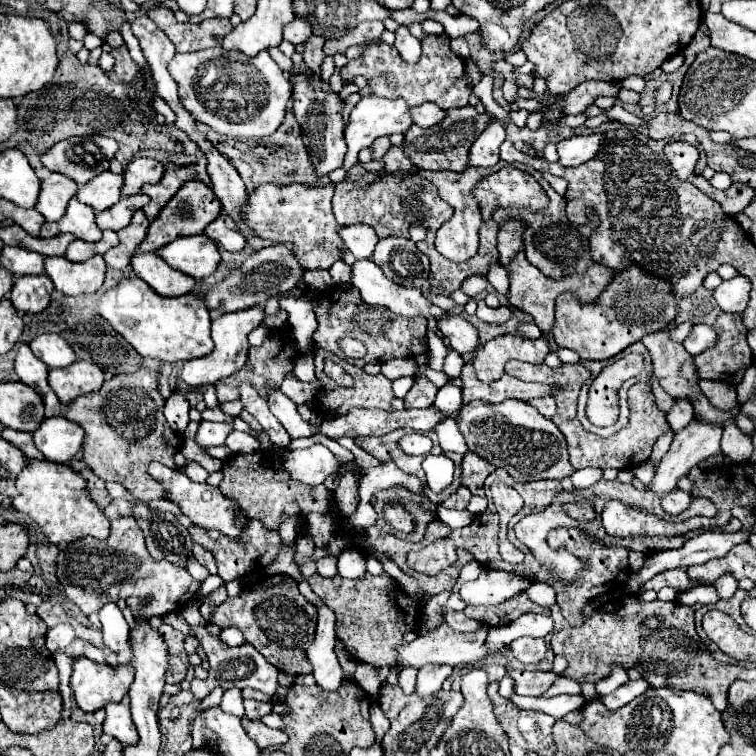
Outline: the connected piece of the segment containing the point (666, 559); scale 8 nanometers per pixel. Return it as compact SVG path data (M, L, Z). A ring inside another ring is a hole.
M742 525L736 533L720 533L720 531L706 531L692 539L688 539L680 549L658 551L646 559L644 566L638 571L640 585L643 586L650 577L658 571L674 569L674 567L692 567L706 563L710 559L722 557L732 549L732 545L746 543L748 537L754 533L750 525Z

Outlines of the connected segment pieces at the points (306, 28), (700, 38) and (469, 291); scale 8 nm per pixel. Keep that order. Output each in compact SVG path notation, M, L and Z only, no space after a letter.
M296 15L290 23L284 25L284 39L294 43L294 45L300 45L308 39L308 35L312 35L312 27L310 27L310 21Z
M700 21L700 27L696 31L696 35L692 37L692 41L688 43L688 47L684 49L684 55L698 55L700 51L706 51L710 47L710 31L708 27Z
M472 275L472 277L464 279L464 283L462 283L460 289L462 289L468 297L476 297L476 295L484 293L486 287L488 287L488 279L486 279L486 277L482 277L482 275Z

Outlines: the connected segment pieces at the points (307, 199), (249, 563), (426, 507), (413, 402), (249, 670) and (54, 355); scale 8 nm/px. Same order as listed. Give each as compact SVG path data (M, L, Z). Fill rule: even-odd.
M258 185L246 199L246 205L242 207L242 215L250 229L260 237L260 239L270 239L272 243L290 243L292 251L302 265L302 269L330 269L330 265L338 259L344 257L344 243L338 235L338 229L342 227L336 223L334 213L332 213L332 187L308 187L308 185Z
M252 519L250 521L250 527L248 531L244 531L244 539L240 539L240 543L232 543L232 539L228 537L218 537L218 539L210 539L206 529L200 529L200 527L192 527L190 529L190 535L196 543L200 543L204 549L212 551L214 553L214 559L218 563L218 575L224 579L224 583L230 583L242 575L248 575L252 571L258 569L258 565L264 569L268 567L280 553L280 547L282 540L277 531L272 529L266 529L266 527L260 521Z
M394 487L394 489L388 489L386 491L386 499L392 501L392 499L402 499L404 507L408 511L412 511L412 515L416 517L416 533L408 537L408 541L422 541L424 535L426 535L426 527L428 523L432 523L436 519L436 511L438 511L438 505L432 503L428 497L424 495L414 495L414 493L402 493L400 487Z
M420 365L418 369L418 375L416 375L416 385L406 393L404 397L404 405L408 409L414 409L414 407L430 407L434 403L434 397L438 393L438 389L422 375L422 371L426 369L428 365Z
M196 597L192 601L188 601L181 609L181 614L184 615L192 635L198 639L198 643L202 645L204 653L208 655L208 661L210 661L210 675L206 681L198 681L198 679L192 679L190 683L190 691L192 695L202 701L214 687L224 687L224 689L230 689L230 687L238 687L238 689L244 689L244 687L252 687L252 689L258 689L266 695L276 695L276 689L280 687L276 677L278 677L278 669L268 661L264 659L264 655L260 655L254 645L250 643L244 643L240 647L228 647L224 641L220 641L220 637L210 635L206 631L206 621L204 621L200 609L200 603L204 601L206 597Z
M38 335L30 343L32 353L42 359L50 369L68 367L76 361L76 355L66 339L60 335Z

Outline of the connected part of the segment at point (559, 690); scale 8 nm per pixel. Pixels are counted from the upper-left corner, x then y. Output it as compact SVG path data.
M558 677L558 679L554 681L554 685L552 685L552 687L550 687L546 693L542 693L540 697L548 699L548 697L562 695L562 693L568 693L568 695L578 695L578 693L582 693L582 685L580 685L580 683L576 683L576 681L572 681L572 679Z

